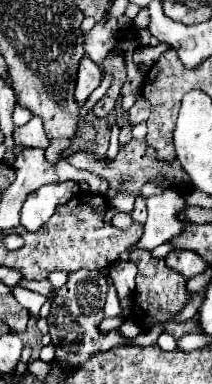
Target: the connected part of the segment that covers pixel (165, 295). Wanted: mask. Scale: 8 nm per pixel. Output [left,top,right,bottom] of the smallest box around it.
[131,250,191,330]

